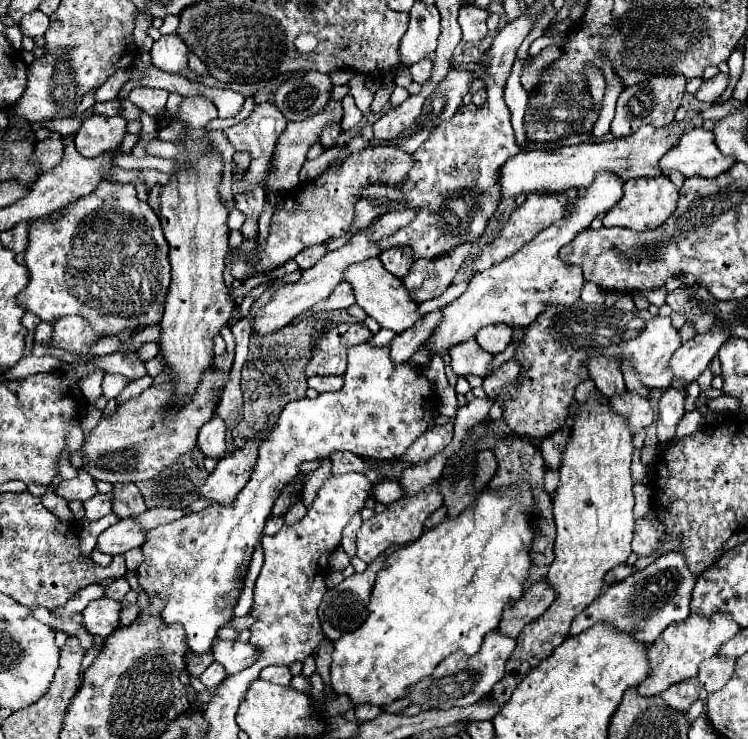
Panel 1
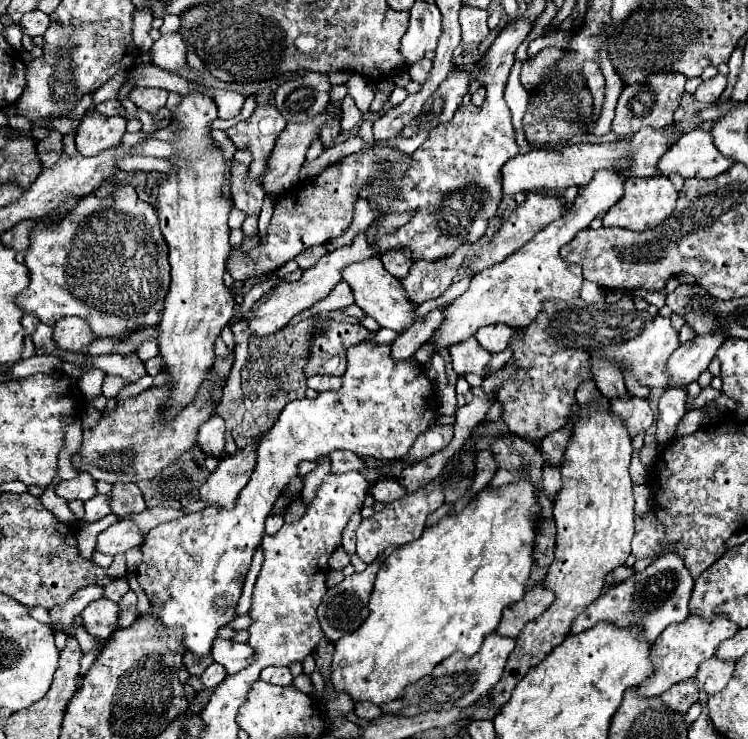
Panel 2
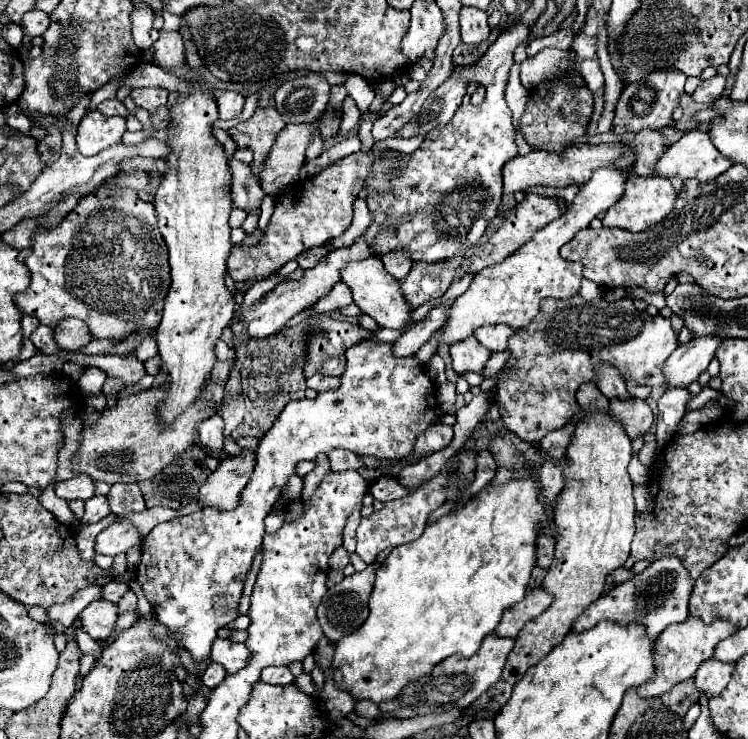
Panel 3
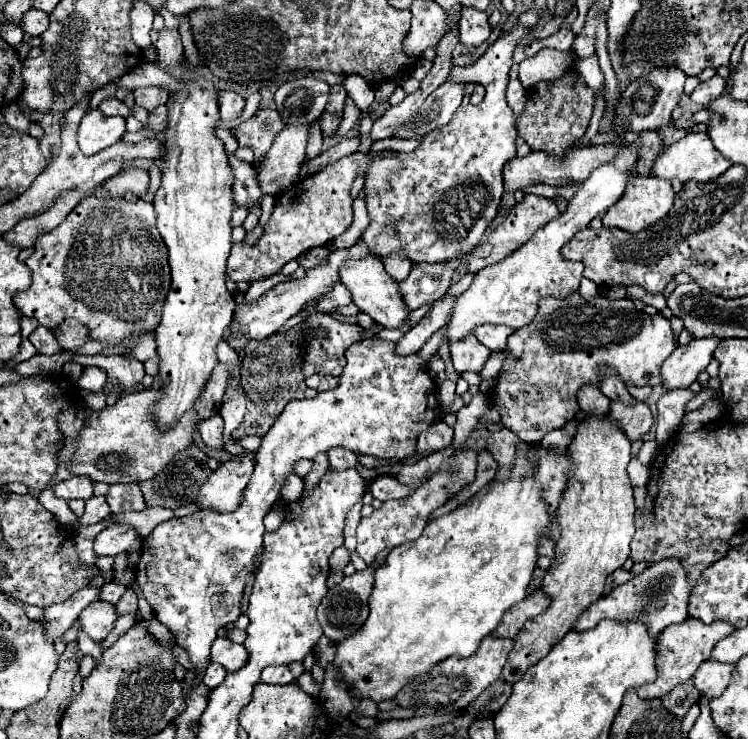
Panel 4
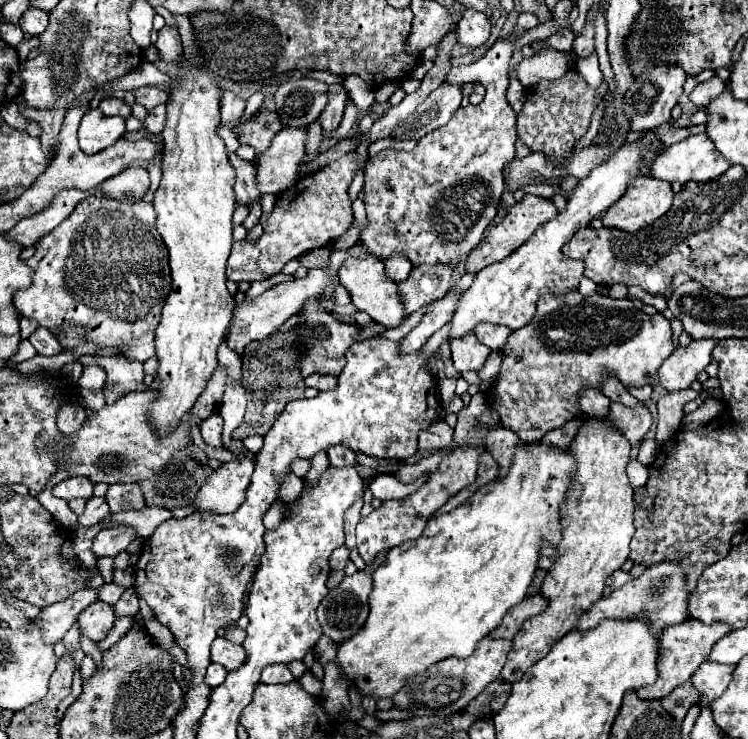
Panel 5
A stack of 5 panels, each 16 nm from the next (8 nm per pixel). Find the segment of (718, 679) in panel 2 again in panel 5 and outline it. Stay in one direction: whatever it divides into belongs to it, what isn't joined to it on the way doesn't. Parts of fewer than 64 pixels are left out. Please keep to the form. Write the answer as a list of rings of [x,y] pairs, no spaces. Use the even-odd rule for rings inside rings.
[[[704,662],[698,666],[698,670],[692,674],[690,682],[692,682],[692,688],[696,688],[696,692],[700,694],[700,706],[706,704],[710,706],[712,700],[720,698],[728,684],[730,684],[730,678],[732,678],[732,666],[724,666],[724,664],[718,664],[718,662]]]

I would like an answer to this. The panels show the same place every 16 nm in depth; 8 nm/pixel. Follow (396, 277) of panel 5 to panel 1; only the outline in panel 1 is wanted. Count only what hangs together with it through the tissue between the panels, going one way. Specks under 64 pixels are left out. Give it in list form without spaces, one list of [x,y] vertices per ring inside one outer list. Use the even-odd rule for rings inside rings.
[[[390,248],[380,254],[380,260],[382,260],[384,268],[398,278],[404,278],[408,274],[408,268],[414,262],[410,248]]]

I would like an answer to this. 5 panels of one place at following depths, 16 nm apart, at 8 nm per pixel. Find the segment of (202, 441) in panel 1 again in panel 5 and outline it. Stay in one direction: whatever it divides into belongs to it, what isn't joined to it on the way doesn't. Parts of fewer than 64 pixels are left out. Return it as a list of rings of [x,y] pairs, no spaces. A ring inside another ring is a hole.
[[[212,414],[210,418],[206,418],[200,424],[200,432],[202,432],[202,438],[206,440],[206,444],[210,444],[210,446],[222,446],[222,440],[220,440],[222,424],[224,424],[224,420],[222,420],[220,414]]]

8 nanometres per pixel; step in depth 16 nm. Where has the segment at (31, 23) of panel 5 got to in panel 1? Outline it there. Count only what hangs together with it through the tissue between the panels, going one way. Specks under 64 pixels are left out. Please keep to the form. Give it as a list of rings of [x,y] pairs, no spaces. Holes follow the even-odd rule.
[[[40,10],[30,12],[30,14],[26,14],[26,16],[20,20],[22,32],[24,32],[26,36],[30,36],[30,38],[44,36],[44,32],[48,30],[48,24],[50,24],[48,16],[46,16],[44,12],[40,12]]]

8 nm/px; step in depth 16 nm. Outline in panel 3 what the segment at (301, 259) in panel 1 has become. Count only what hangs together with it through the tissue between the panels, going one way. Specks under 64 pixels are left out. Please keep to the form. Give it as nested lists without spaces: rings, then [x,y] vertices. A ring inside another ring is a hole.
[[[316,246],[316,248],[310,248],[310,250],[302,252],[302,254],[296,258],[296,262],[298,262],[302,268],[312,268],[312,266],[316,266],[316,264],[322,260],[322,256],[326,256],[326,254],[328,254],[328,248],[326,248],[326,246]]]

